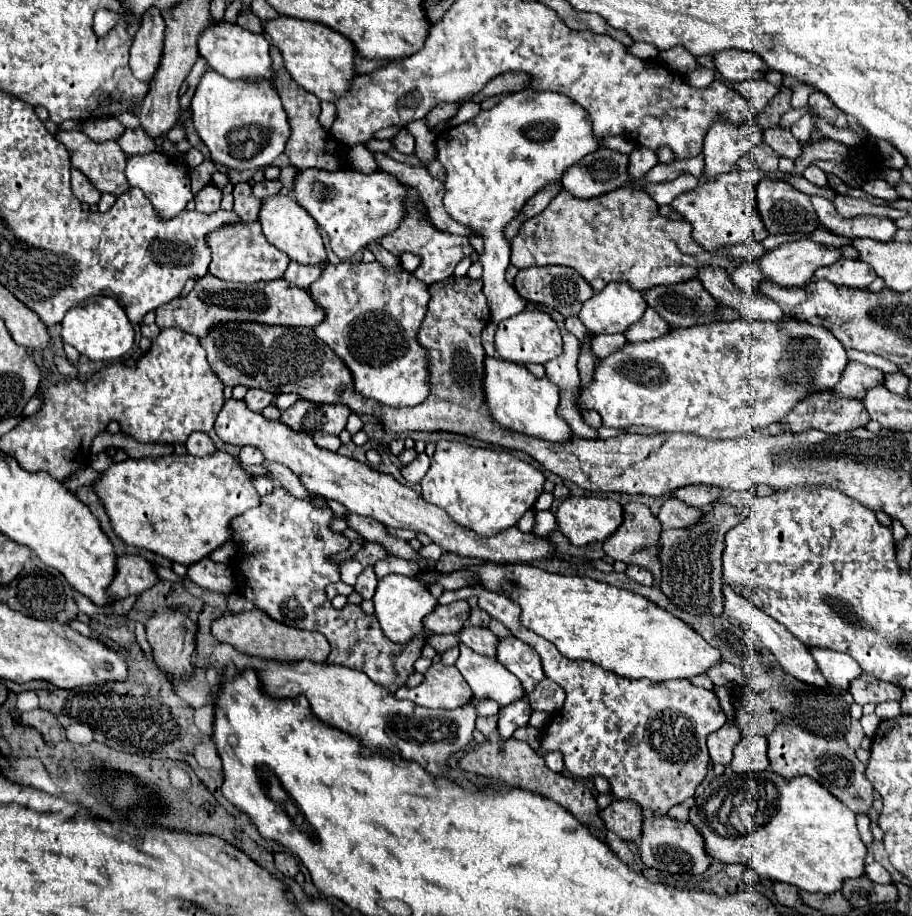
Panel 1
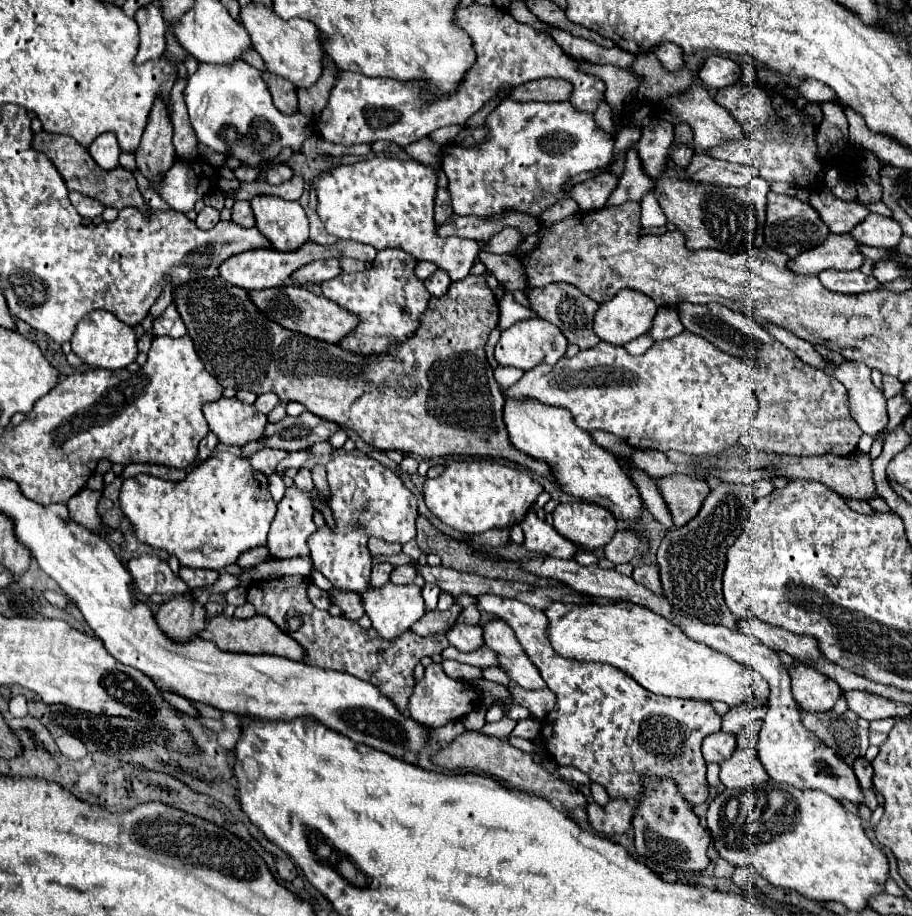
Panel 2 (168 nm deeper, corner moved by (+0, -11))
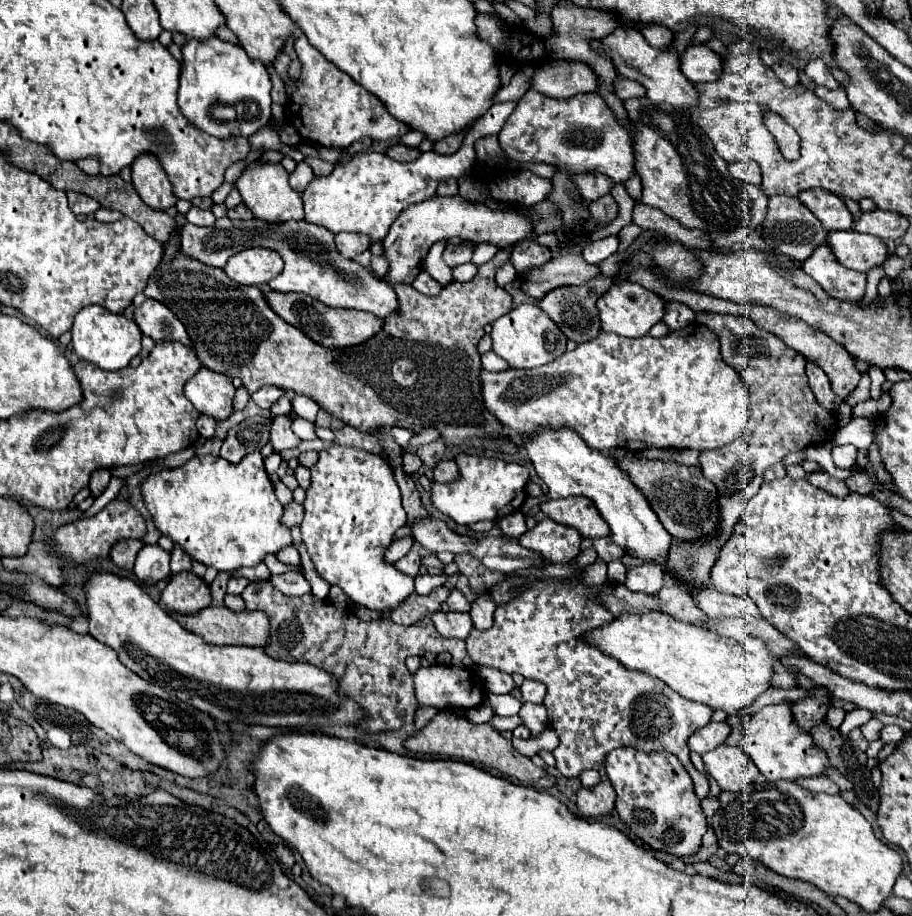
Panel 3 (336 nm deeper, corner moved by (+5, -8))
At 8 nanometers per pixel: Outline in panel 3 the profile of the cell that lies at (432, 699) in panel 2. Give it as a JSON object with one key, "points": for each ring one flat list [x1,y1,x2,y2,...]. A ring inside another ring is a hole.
{"points":[[434,664,414,674,416,700,420,706,474,708,484,700,484,684,472,670]]}

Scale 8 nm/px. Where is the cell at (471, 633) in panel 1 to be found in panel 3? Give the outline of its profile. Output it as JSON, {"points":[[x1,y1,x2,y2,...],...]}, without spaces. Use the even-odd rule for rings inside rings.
{"points":[[438,610,432,614,432,622,434,622,436,630,446,638,464,640,472,628,470,614,466,614,466,612,442,612,442,610]]}

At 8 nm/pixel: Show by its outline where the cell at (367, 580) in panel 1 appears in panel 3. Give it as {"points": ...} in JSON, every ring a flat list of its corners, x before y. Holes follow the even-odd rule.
{"points":[[412,536,394,540,392,546,390,546,388,552,386,552,386,560,388,560,388,562,396,562,396,560,400,560,404,554,408,554,408,552,412,550,412,546,414,546,414,538,412,538]]}

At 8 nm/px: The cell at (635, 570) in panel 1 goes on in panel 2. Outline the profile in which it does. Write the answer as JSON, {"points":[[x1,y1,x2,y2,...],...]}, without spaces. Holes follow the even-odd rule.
{"points":[[639,565,633,569,633,575,635,583,647,587,649,591,653,591,655,595,661,595,661,581,659,581,659,569,655,565]]}

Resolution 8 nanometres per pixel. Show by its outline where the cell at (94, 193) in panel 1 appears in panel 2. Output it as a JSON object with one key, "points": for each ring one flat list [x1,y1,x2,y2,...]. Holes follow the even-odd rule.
{"points":[[71,191,69,193,69,199,73,203,73,207,77,209,77,213,85,219,93,219,93,217,99,217,105,209,105,205,93,197,87,197,83,193,77,193,77,191]]}

